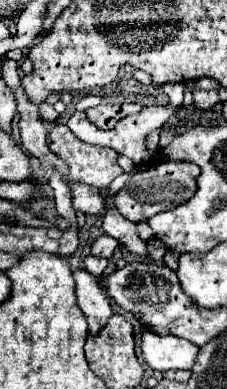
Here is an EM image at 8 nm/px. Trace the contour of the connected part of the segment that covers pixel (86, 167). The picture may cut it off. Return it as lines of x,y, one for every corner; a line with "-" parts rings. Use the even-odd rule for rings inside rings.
54,124
48,140
50,150
70,166
72,180
86,182
94,188
106,188
116,176
122,174
122,168
116,162
116,150
80,142
66,124

